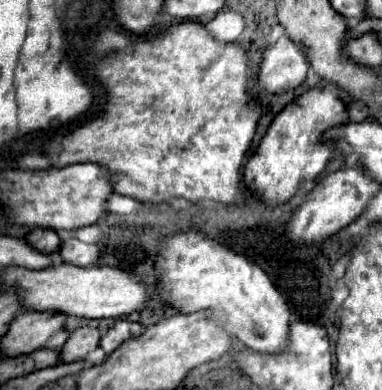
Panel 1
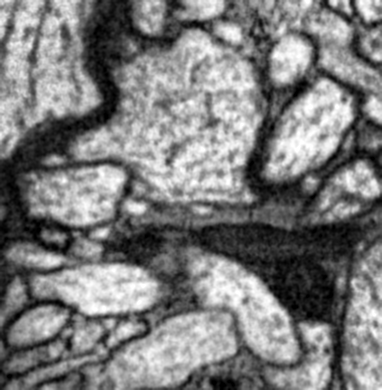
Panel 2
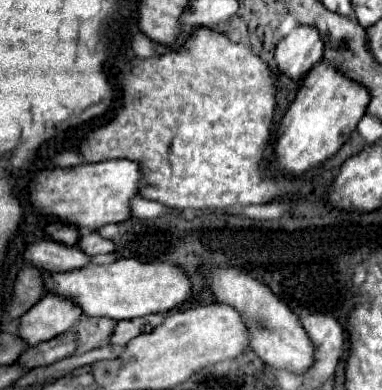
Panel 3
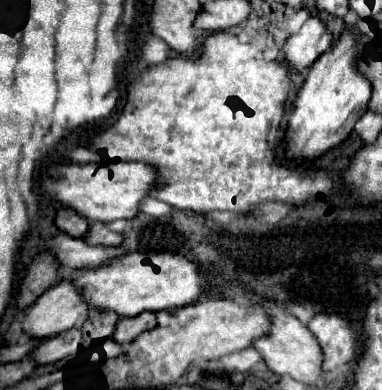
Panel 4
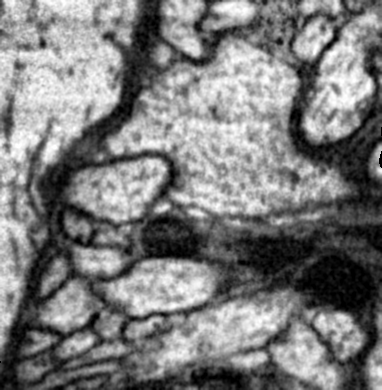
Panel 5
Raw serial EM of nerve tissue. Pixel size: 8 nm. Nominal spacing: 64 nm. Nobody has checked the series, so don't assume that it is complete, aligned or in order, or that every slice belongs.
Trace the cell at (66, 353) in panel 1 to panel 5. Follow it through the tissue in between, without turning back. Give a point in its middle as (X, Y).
(109, 325)

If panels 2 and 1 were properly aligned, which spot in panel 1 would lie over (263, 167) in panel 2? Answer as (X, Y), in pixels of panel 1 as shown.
(262, 169)

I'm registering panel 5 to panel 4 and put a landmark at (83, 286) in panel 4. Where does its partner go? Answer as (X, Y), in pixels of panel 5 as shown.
(84, 291)

